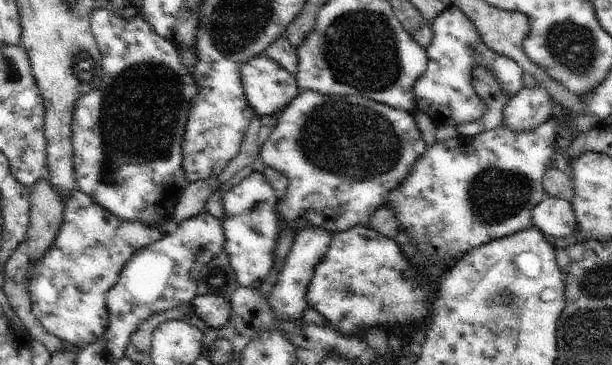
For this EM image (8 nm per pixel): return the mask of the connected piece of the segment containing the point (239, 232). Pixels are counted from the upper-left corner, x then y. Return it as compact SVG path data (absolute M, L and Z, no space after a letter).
M259 171L245 172L237 177L224 191L223 229L225 234L224 250L228 253L230 264L237 274L239 286L260 288L264 278L274 266L274 246L282 222L276 212L279 193L266 181Z

